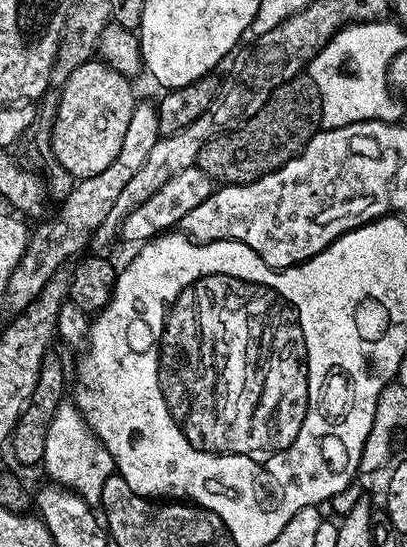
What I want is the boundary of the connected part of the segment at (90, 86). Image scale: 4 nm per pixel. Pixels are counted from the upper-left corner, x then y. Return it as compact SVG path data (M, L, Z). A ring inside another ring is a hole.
M93 58L65 82L59 95L57 118L53 122L51 141L55 164L63 167L76 181L93 178L107 169L121 154L121 142L125 142L125 130L129 130L129 118L137 103L132 81L113 70L98 58Z

